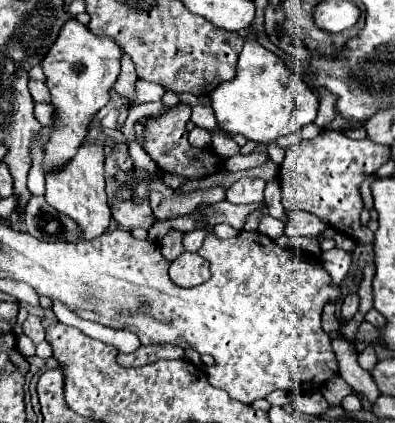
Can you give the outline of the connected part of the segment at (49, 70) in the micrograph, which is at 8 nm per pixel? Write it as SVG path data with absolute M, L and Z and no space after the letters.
M69 20L69 24L63 26L57 44L49 48L49 54L41 62L47 88L51 90L51 104L57 110L57 122L45 150L45 172L63 166L73 158L73 152L77 152L93 116L109 102L109 90L121 70L121 56L123 50L113 38L97 36L77 20Z

